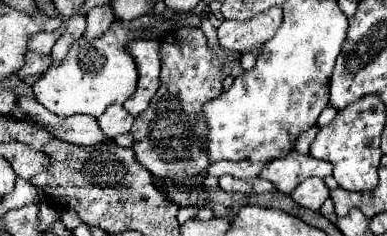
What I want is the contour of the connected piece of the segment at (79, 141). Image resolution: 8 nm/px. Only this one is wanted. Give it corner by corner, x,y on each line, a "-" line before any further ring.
26,95
16,97
18,107
32,119
32,123
38,123
48,133
52,133
56,139
74,143
74,145
96,145
106,141
106,137
100,133
100,127
94,117
88,115
72,115
66,119
60,119
58,115
50,113
46,107
42,107
36,99
30,99

